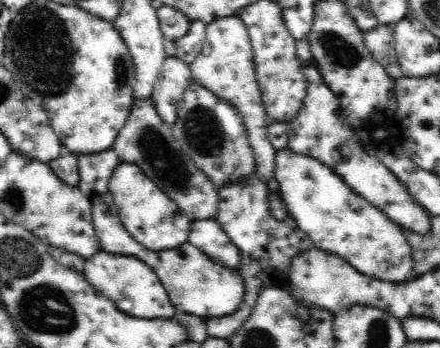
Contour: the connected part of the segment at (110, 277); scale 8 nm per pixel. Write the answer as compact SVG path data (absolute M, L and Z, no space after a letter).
M98 252L94 254L94 258L85 259L82 273L96 290L100 290L105 297L112 298L114 305L130 316L168 319L177 313L177 308L170 302L170 297L166 294L164 286L160 284L160 280L156 278L152 268L140 262L138 258Z

